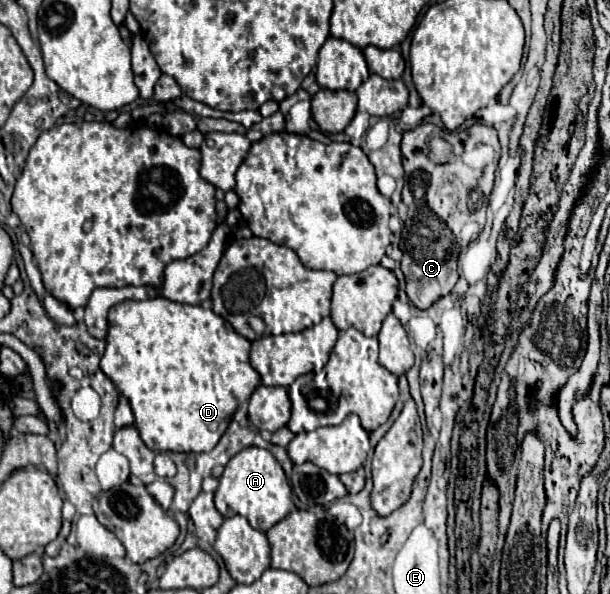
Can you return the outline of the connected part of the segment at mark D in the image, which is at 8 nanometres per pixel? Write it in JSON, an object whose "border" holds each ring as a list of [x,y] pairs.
{"border":[[[161,296],[143,302],[125,300],[109,310],[109,336],[101,370],[131,402],[135,426],[151,450],[211,452],[227,430],[235,410],[261,384],[261,376],[249,364],[249,350],[251,342],[233,332],[231,324],[213,310],[171,302]]]}

